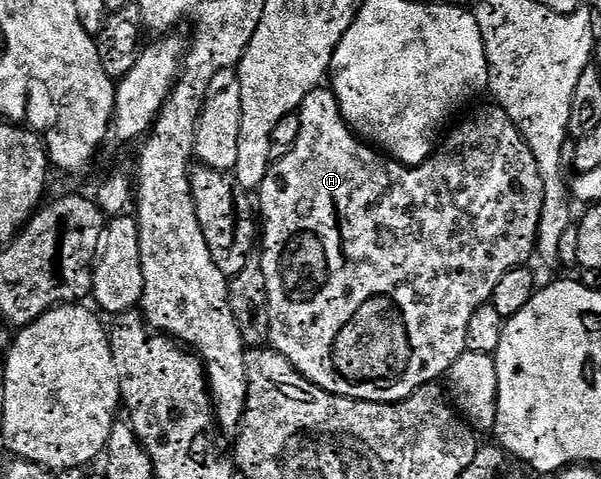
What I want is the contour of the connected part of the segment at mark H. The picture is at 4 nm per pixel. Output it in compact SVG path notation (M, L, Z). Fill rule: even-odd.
M319 86L312 89L304 98L297 115L300 118L300 138L296 138L288 155L271 163L262 187L256 192L256 204L260 209L260 252L262 248L260 263L264 270L270 307L269 347L275 348L280 355L288 358L290 364L301 376L307 376L316 386L332 394L377 404L395 404L408 398L420 386L433 384L445 377L452 362L456 362L456 358L460 358L460 354L466 351L466 331L468 322L472 320L472 314L476 314L480 306L493 301L494 290L500 278L504 278L504 274L508 274L514 268L529 265L531 263L529 260L535 259L538 227L544 206L544 182L538 163L532 150L526 144L526 140L522 137L522 133L510 121L510 115L494 102L490 102L487 108L476 109L467 120L459 119L445 133L434 155L422 164L417 164L415 168L407 168L406 165L399 164L397 160L391 160L389 156L363 142L351 132L346 121L342 119L342 111L338 109L338 100L329 87ZM374 300L390 302L386 308L378 308L380 314L386 316L388 320L386 326L378 328L372 324L366 330L366 336L342 336L338 342L340 346L338 352L342 350L344 352L338 358L344 366L340 368L338 364L338 368L334 368L334 374L332 374L332 346L336 342L336 336L348 322L356 320L356 316L360 314L364 306L368 306Z

